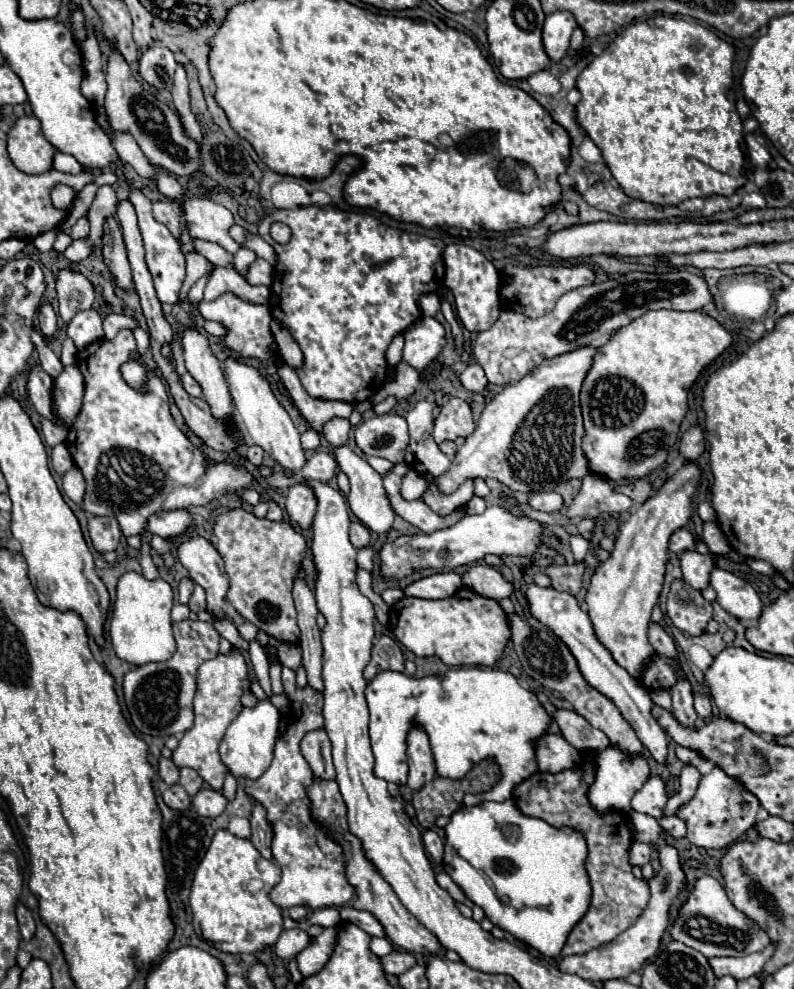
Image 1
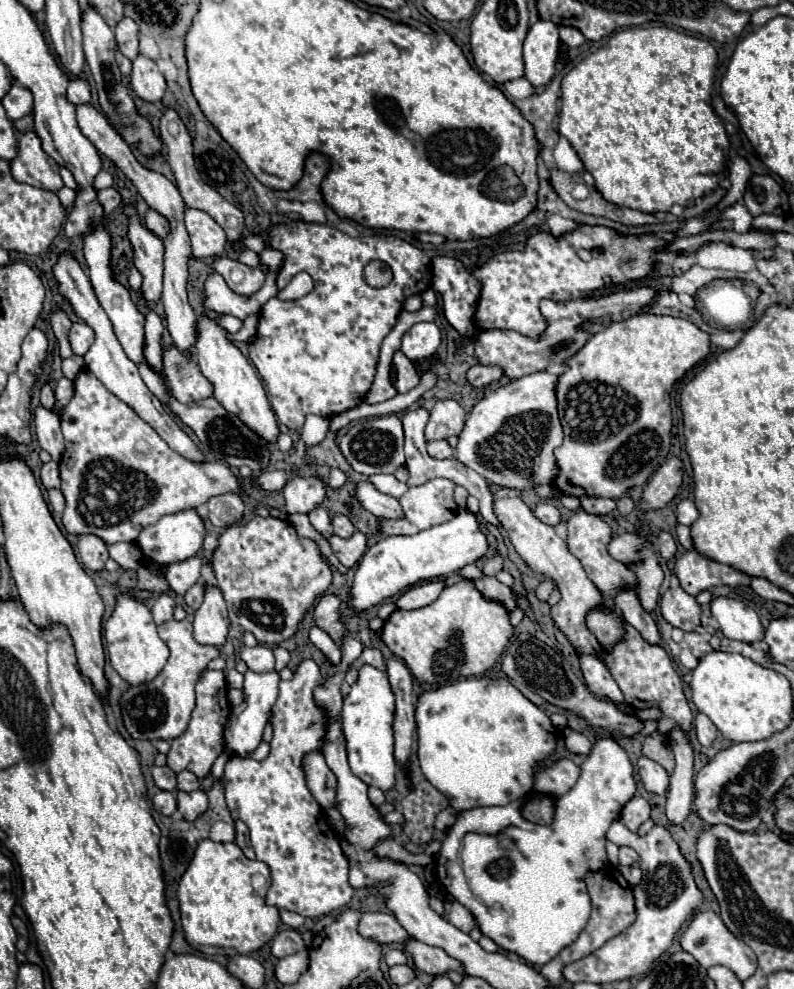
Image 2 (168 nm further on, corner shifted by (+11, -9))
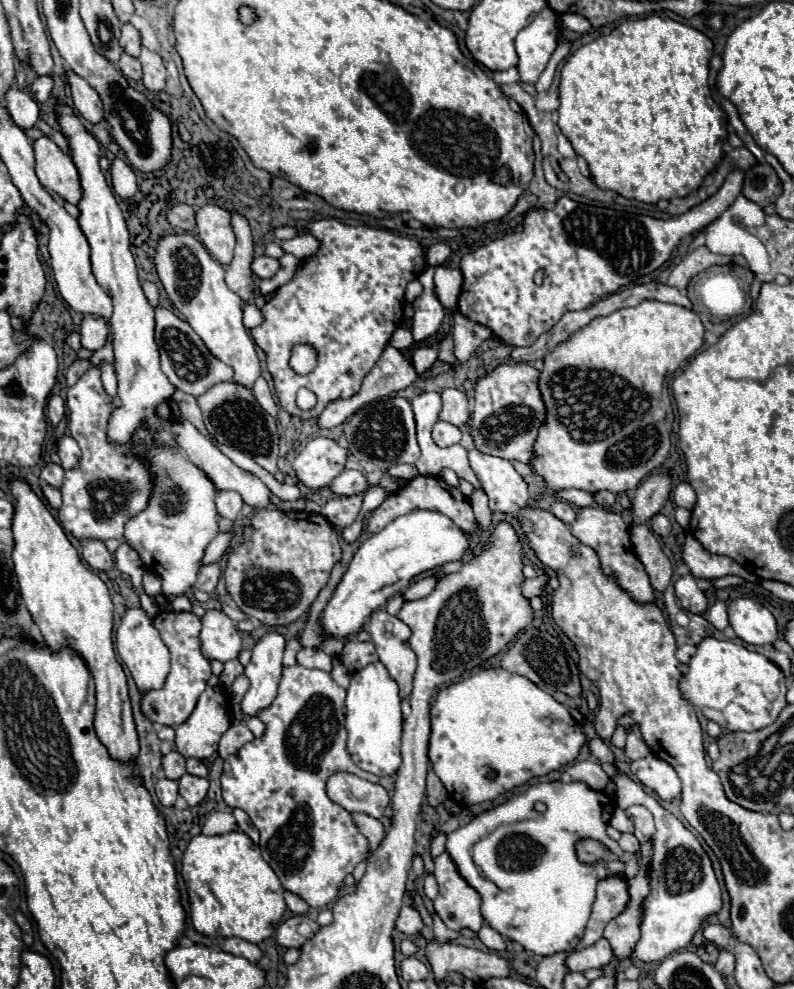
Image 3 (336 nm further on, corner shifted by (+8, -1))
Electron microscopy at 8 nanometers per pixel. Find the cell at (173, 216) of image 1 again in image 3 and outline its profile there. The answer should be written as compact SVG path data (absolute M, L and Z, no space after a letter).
M178 204L178 206L172 206L168 212L166 212L166 220L170 222L172 228L178 228L178 230L186 230L186 232L196 232L196 220L194 220L194 210L186 204Z

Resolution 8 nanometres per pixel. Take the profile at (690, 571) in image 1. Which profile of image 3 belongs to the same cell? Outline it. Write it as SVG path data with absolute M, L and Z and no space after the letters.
M690 532L686 534L686 542L682 548L682 560L686 562L686 566L690 568L694 578L714 580L714 578L734 574L748 582L758 582L758 578L754 574L750 574L744 566L740 566L736 560L732 560L728 556L710 554Z

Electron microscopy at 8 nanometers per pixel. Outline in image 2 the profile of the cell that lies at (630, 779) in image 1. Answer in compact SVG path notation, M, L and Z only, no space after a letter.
M601 738L595 742L587 760L583 760L581 778L577 780L577 784L567 794L555 796L555 814L549 826L537 826L521 816L521 808L527 796L507 806L479 807L463 811L458 814L455 824L442 841L441 852L434 861L434 876L447 888L451 896L455 896L467 910L471 910L479 930L487 938L491 938L497 946L519 954L523 960L535 966L543 966L553 960L563 948L573 944L585 928L591 914L591 898L583 878L587 872L595 872L611 864L605 852L605 832L611 822L619 818L623 806L633 798L635 788L637 786L633 778L633 766L625 750L615 740Z

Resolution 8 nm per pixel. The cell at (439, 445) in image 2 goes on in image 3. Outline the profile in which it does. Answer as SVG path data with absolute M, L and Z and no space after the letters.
M436 422L434 424L434 430L432 430L432 438L438 446L446 448L446 446L454 446L462 440L462 432L460 428L456 428L454 424L448 424L448 422Z

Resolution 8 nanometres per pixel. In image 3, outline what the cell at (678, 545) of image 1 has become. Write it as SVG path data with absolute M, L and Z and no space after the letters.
M656 514L652 518L652 530L658 534L658 536L668 536L672 526L670 526L670 520L664 516L664 514Z

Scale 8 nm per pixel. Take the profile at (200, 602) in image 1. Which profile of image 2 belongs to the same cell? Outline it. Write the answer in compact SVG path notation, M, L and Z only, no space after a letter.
M197 582L197 584L193 584L193 586L187 590L185 602L187 602L189 608L197 610L197 608L201 606L201 602L203 602L203 596L205 596L205 586L203 586L201 582Z

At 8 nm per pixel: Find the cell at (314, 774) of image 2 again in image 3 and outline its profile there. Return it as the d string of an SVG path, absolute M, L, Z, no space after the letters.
M334 772L326 782L328 798L348 812L364 812L374 818L382 818L390 804L388 792L380 784L372 784L348 772Z

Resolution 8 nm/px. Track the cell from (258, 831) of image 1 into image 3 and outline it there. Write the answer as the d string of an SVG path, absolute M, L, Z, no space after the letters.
M236 808L232 814L234 814L234 818L236 818L238 828L240 828L244 834L248 834L248 836L250 836L250 840L252 840L254 844L258 844L258 830L256 830L256 828L254 828L254 824L250 822L248 814L246 814L244 810L240 810L240 808Z

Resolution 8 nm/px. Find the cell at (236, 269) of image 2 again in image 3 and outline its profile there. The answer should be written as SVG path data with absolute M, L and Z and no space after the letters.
M256 256L256 258L252 260L252 274L258 276L260 280L264 280L264 278L272 278L272 276L276 274L278 266L280 266L280 264L278 264L278 260L274 262L274 258Z

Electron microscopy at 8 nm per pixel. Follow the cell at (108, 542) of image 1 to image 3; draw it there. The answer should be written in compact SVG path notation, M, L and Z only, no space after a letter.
M86 540L84 550L82 550L84 560L90 564L94 570L110 570L114 564L114 556L108 552L102 540Z

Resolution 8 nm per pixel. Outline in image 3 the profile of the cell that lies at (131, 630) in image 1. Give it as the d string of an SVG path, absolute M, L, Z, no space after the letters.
M128 608L116 630L116 650L122 662L128 666L140 692L160 688L170 670L170 654L166 644L160 640L160 632L154 626L154 620L142 608Z

